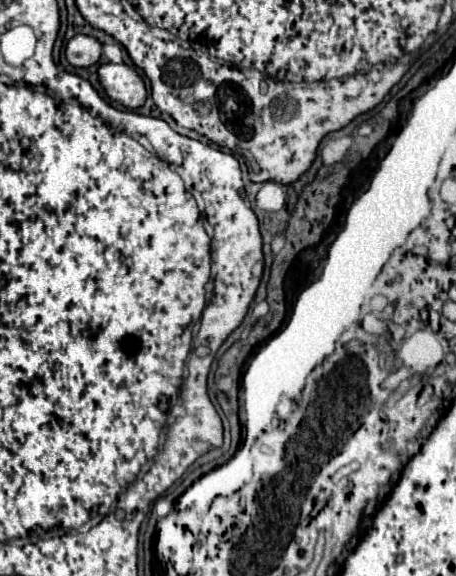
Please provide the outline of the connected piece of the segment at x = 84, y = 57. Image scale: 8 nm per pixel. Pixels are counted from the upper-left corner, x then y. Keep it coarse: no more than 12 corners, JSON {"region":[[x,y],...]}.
{"region":[[87,35],[67,43],[73,67],[91,67],[103,53],[101,43]]}

